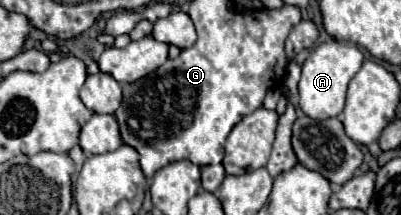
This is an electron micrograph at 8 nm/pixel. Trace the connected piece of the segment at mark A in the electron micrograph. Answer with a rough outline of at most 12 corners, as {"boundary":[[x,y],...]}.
{"boundary":[[353,43],[317,45],[301,65],[299,109],[337,117],[365,55]]}

